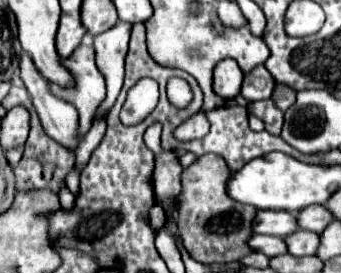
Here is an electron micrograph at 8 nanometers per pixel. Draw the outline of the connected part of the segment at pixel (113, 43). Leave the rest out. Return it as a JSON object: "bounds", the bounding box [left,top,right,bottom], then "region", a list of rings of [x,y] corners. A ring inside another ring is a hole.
{"bounds":[93,21,133,115],"region":[[[119,21],[109,31],[93,37],[97,67],[101,69],[101,73],[107,79],[107,99],[99,107],[97,115],[103,115],[105,111],[109,111],[113,107],[119,91],[121,91],[123,77],[119,77],[119,67],[123,67],[123,61],[125,61],[125,55],[127,55],[127,43],[129,43],[131,27],[133,25]]]}

